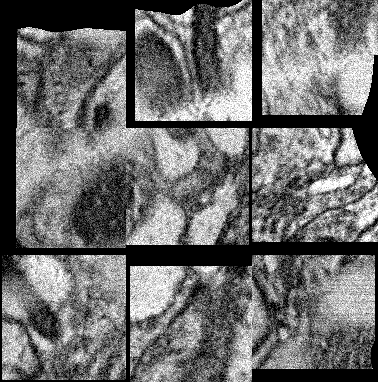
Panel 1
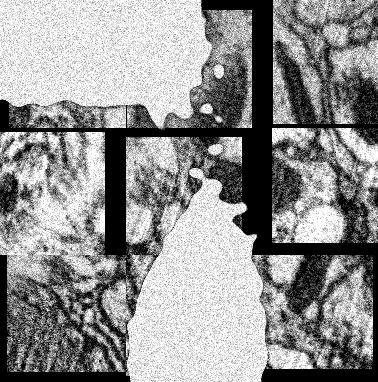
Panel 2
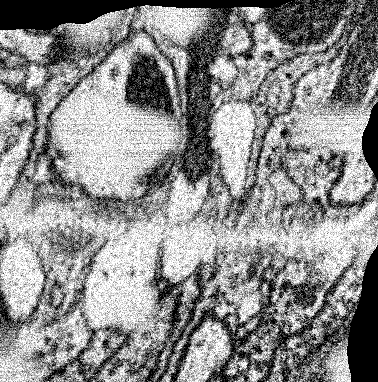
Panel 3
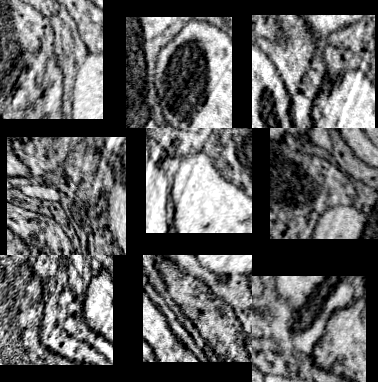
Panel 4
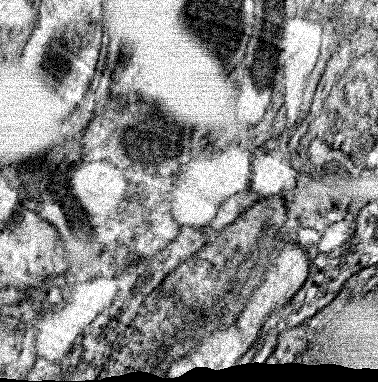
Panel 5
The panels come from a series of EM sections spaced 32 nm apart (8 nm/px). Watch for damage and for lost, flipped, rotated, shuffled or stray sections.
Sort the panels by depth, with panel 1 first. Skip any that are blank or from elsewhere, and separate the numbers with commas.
1, 4, 3, 5, 2

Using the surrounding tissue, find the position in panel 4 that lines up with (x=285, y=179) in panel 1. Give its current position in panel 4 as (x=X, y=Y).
(x=75, y=185)

